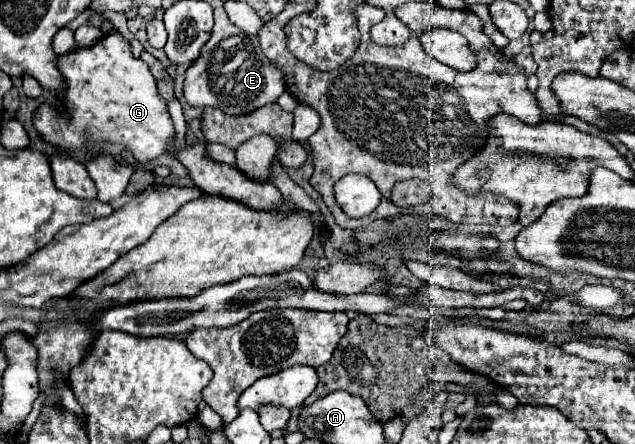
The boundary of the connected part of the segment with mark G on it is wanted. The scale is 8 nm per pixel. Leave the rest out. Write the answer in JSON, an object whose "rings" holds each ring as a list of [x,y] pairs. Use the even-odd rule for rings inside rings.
{"rings":[[[119,33],[105,35],[93,47],[61,55],[59,71],[67,81],[63,105],[69,115],[57,113],[53,105],[41,105],[33,117],[37,131],[49,143],[71,151],[87,139],[95,143],[105,139],[125,145],[141,163],[159,157],[161,151],[173,153],[175,129],[167,103],[157,91],[147,63],[131,55],[129,43]]]}

